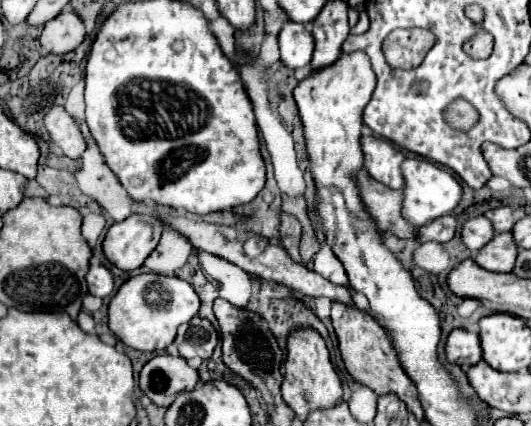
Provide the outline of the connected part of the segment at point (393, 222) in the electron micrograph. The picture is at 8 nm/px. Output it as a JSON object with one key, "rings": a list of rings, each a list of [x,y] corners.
{"rings":[[[360,170],[358,184],[362,202],[376,220],[380,232],[390,232],[396,234],[398,238],[416,238],[418,228],[408,224],[408,220],[402,216],[402,204],[404,204],[402,190],[392,190],[376,182],[374,178],[370,178],[366,170]]]}

